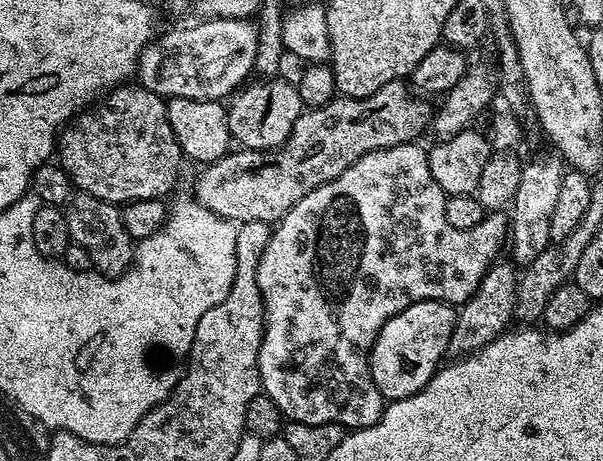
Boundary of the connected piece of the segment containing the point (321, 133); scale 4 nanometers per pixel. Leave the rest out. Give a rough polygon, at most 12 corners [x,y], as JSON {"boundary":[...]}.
{"boundary":[[403,81],[305,109],[277,150],[209,162],[194,201],[275,224],[433,107]]}

